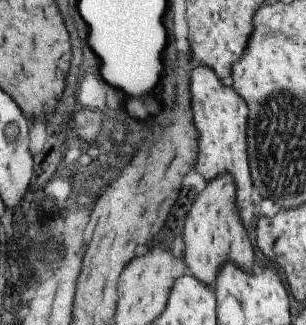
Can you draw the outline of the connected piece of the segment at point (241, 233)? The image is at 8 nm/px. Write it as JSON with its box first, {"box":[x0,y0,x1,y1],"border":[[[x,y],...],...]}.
{"box":[181,173,254,286],"border":[[[228,173],[206,182],[205,188],[196,196],[187,212],[181,238],[187,272],[202,284],[212,286],[219,269],[226,263],[235,265],[246,274],[253,274],[254,253],[245,228],[238,219],[238,211],[235,210],[235,186]]]}

